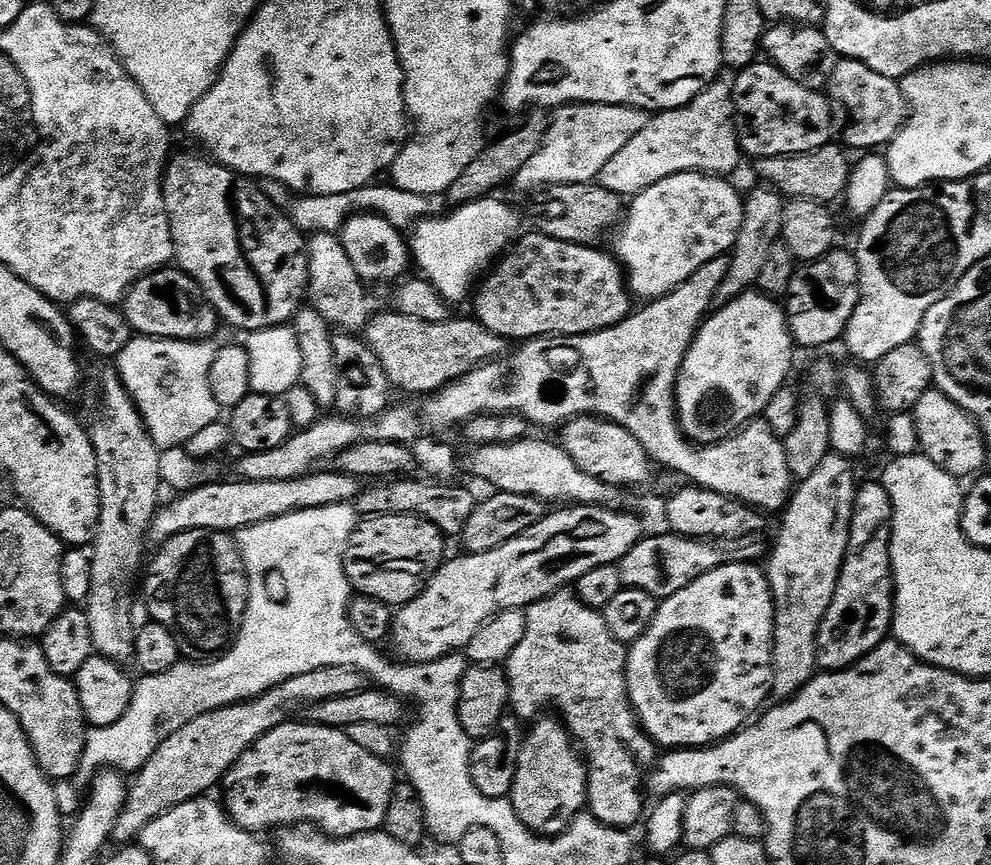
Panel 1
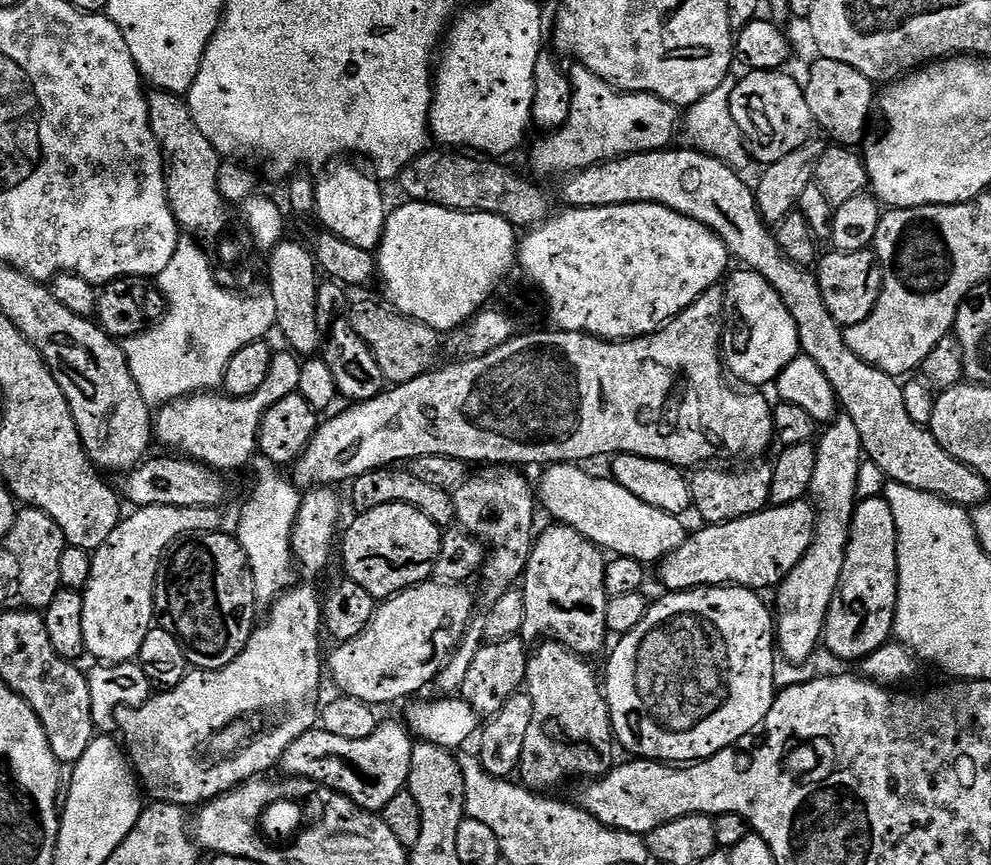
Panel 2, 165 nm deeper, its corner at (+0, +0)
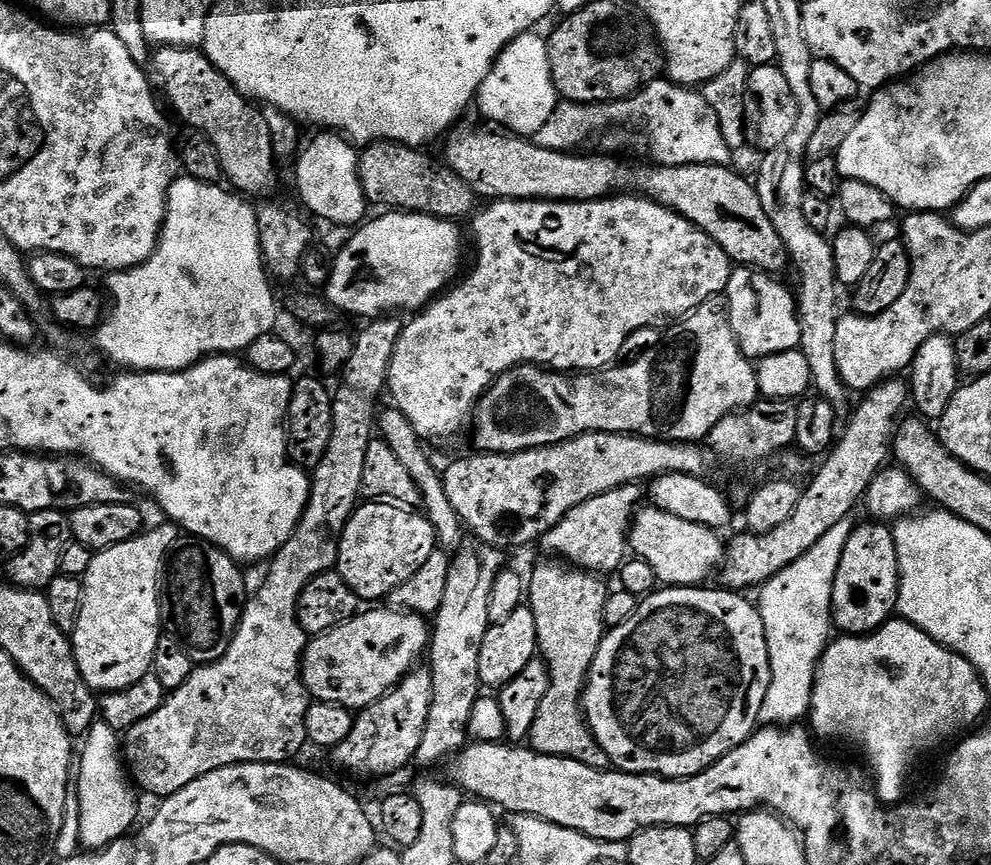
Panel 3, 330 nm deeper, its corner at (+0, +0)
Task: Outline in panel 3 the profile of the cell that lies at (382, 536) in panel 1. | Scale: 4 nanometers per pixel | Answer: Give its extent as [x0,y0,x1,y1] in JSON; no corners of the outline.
[335,502,437,602]

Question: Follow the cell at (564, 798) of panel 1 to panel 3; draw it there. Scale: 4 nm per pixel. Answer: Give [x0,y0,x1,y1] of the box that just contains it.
[526,558,610,769]

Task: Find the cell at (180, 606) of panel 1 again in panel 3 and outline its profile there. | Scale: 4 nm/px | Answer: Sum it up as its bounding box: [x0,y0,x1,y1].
[162,538,250,665]

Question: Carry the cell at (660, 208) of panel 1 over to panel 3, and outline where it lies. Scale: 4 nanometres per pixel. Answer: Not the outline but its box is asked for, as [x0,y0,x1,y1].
[386,194,734,442]

